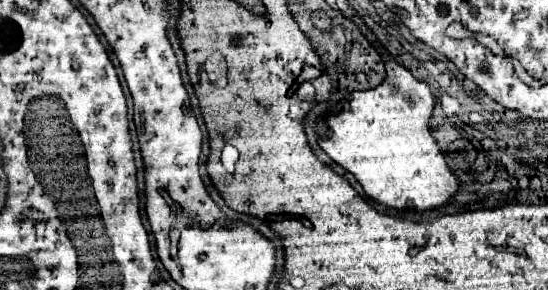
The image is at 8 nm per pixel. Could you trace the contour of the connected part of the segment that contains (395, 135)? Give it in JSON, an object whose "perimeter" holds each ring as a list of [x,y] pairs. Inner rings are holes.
{"perimeter":[[[389,60],[387,76],[377,88],[355,92],[341,110],[329,114],[325,122],[327,134],[319,138],[319,146],[333,162],[359,180],[369,198],[385,206],[413,206],[417,210],[441,206],[457,192],[459,184],[431,136],[429,118],[433,106],[435,96],[431,88],[415,80],[395,60]]]}

